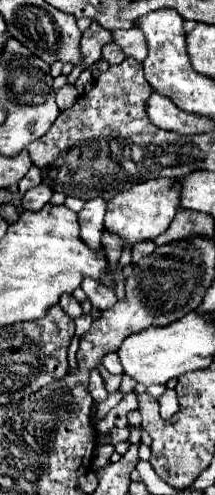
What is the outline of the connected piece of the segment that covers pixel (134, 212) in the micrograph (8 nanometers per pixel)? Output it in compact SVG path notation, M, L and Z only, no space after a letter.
M155 178L137 184L127 192L119 192L113 200L107 202L105 228L109 232L119 234L129 244L135 244L139 240L155 240L169 228L173 216L177 214L179 196L181 196L179 178Z

